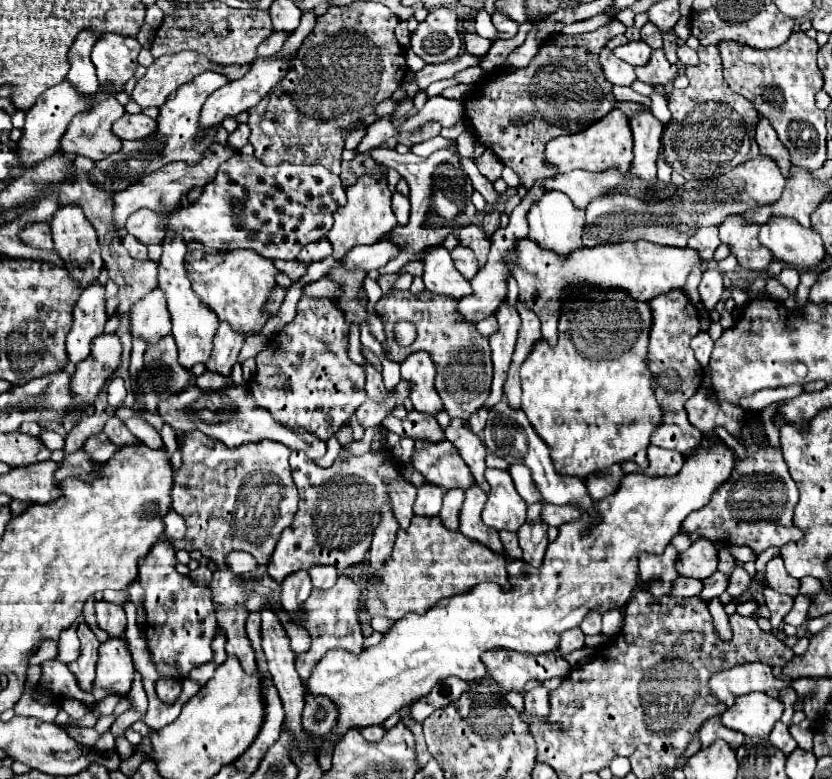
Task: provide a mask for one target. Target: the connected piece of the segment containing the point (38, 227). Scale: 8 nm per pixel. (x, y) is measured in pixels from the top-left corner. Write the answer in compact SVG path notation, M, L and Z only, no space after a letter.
M27 222L21 232L19 232L21 242L33 248L43 248L43 250L53 250L53 238L51 238L51 228L47 222Z

